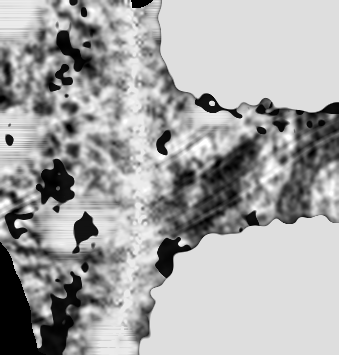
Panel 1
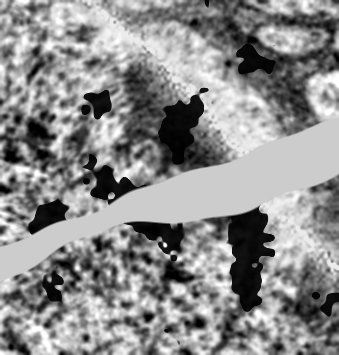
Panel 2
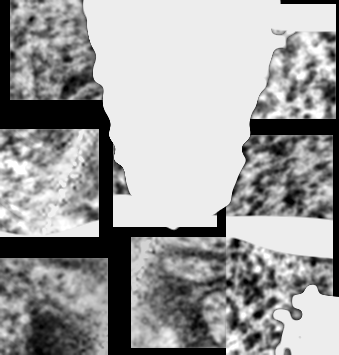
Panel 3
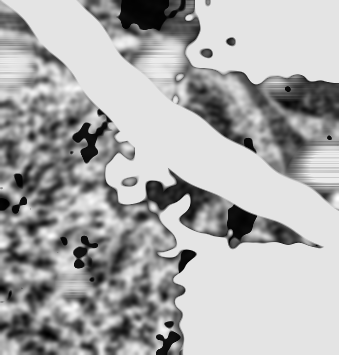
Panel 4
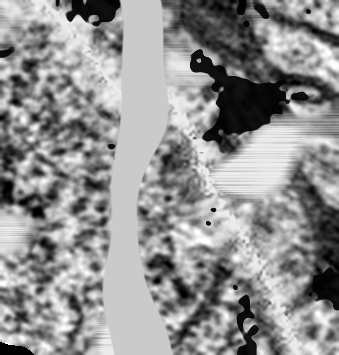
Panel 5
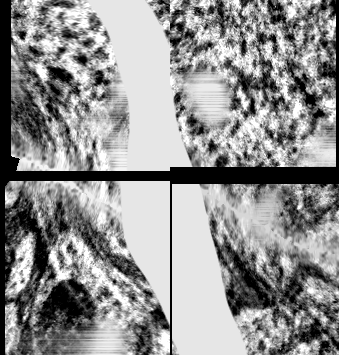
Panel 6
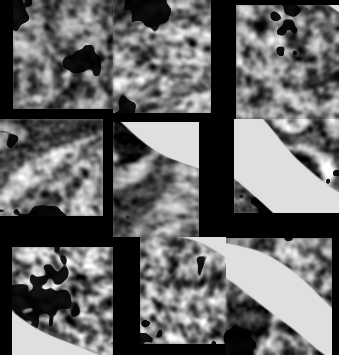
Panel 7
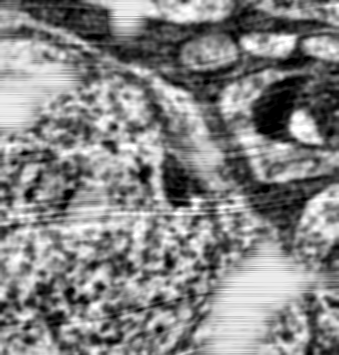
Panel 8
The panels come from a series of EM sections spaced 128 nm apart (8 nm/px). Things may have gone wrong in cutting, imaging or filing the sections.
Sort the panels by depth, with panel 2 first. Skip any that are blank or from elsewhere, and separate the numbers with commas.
2, 3, 1, 5, 4, 7, 8, 6

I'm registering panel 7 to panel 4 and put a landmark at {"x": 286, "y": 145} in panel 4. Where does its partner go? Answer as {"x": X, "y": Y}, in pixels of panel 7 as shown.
{"x": 137, "y": 191}

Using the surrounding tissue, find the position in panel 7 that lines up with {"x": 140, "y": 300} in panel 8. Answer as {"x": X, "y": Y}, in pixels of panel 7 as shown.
{"x": 297, "y": 106}

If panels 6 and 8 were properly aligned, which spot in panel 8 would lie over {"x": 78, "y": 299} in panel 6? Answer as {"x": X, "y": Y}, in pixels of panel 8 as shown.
{"x": 291, "y": 122}

